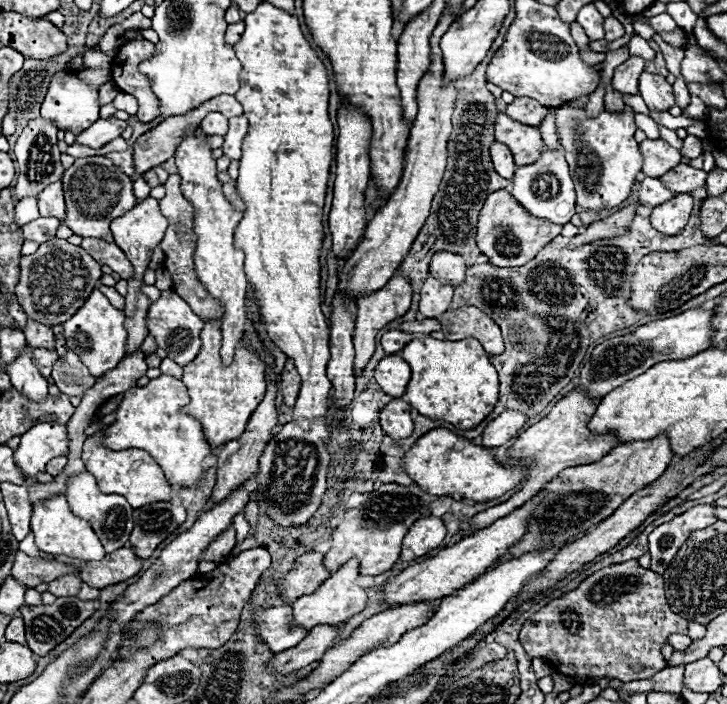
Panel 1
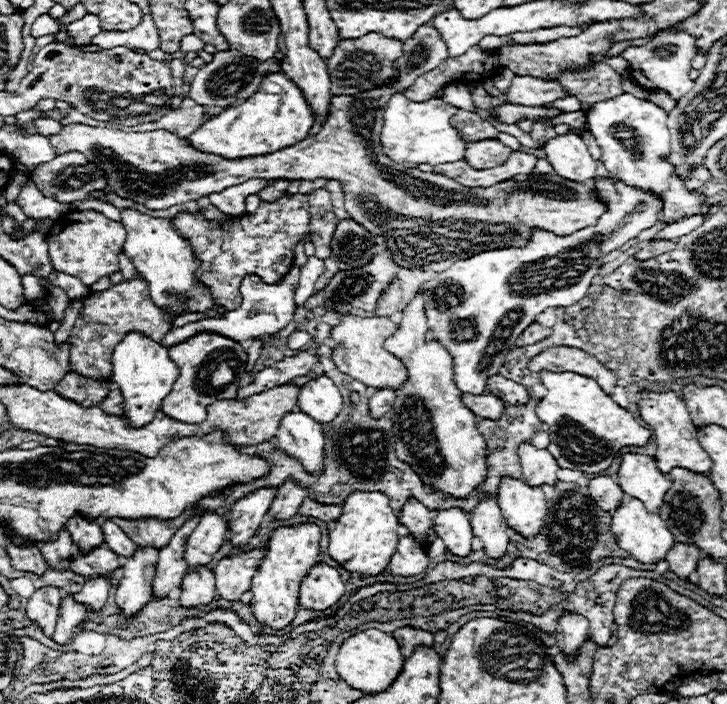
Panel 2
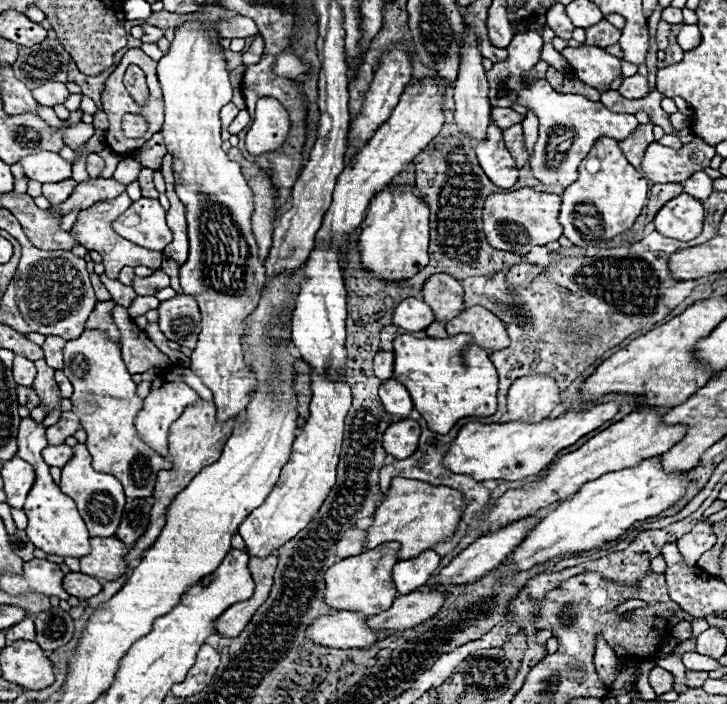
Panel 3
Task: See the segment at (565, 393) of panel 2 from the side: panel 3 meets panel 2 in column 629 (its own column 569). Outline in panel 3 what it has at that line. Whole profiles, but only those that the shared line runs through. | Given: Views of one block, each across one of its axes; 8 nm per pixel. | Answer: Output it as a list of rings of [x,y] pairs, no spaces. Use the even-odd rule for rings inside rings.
[[[622,398],[592,406],[588,410],[572,410],[558,418],[544,418],[540,422],[506,422],[506,424],[480,424],[468,422],[460,428],[456,440],[446,452],[444,466],[454,474],[466,474],[484,480],[526,480],[536,478],[544,468],[550,466],[554,456],[578,442],[588,432],[600,428],[604,422],[618,414]]]

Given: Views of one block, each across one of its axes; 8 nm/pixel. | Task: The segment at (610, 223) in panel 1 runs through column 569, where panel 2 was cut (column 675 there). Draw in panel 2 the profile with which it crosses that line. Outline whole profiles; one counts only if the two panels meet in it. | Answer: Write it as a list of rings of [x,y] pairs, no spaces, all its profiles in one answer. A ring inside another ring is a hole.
[[[644,240],[637,246],[640,247],[634,254],[634,258],[638,258],[638,260],[650,260],[654,256],[660,256],[662,252],[670,252],[676,248],[676,244],[672,244],[670,240]]]

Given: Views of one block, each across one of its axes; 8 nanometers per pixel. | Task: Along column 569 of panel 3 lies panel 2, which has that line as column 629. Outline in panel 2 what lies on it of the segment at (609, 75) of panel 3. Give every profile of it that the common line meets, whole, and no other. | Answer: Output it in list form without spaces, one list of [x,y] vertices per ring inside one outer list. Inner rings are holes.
[[[682,26],[662,30],[662,32],[654,34],[654,38],[648,44],[630,46],[620,56],[630,62],[630,76],[638,84],[642,84],[642,88],[650,88],[650,90],[660,88],[660,90],[668,92],[674,100],[680,100],[694,86],[694,80],[690,80],[688,74],[692,70],[690,62],[694,60],[694,56],[698,56],[696,38],[690,36],[688,32],[684,32]]]

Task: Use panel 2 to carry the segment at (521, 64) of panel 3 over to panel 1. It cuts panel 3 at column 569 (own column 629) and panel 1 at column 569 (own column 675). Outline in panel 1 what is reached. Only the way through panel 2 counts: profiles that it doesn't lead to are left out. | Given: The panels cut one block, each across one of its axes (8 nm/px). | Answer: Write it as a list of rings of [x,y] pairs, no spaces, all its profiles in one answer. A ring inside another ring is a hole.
[[[558,142],[556,150],[544,148],[540,158],[534,164],[520,166],[516,170],[512,196],[520,202],[520,206],[524,206],[536,218],[546,218],[546,220],[556,222],[556,224],[570,222],[572,214],[576,212],[576,194],[572,188],[570,170],[566,164],[566,154],[564,154],[564,148],[560,142]]]

